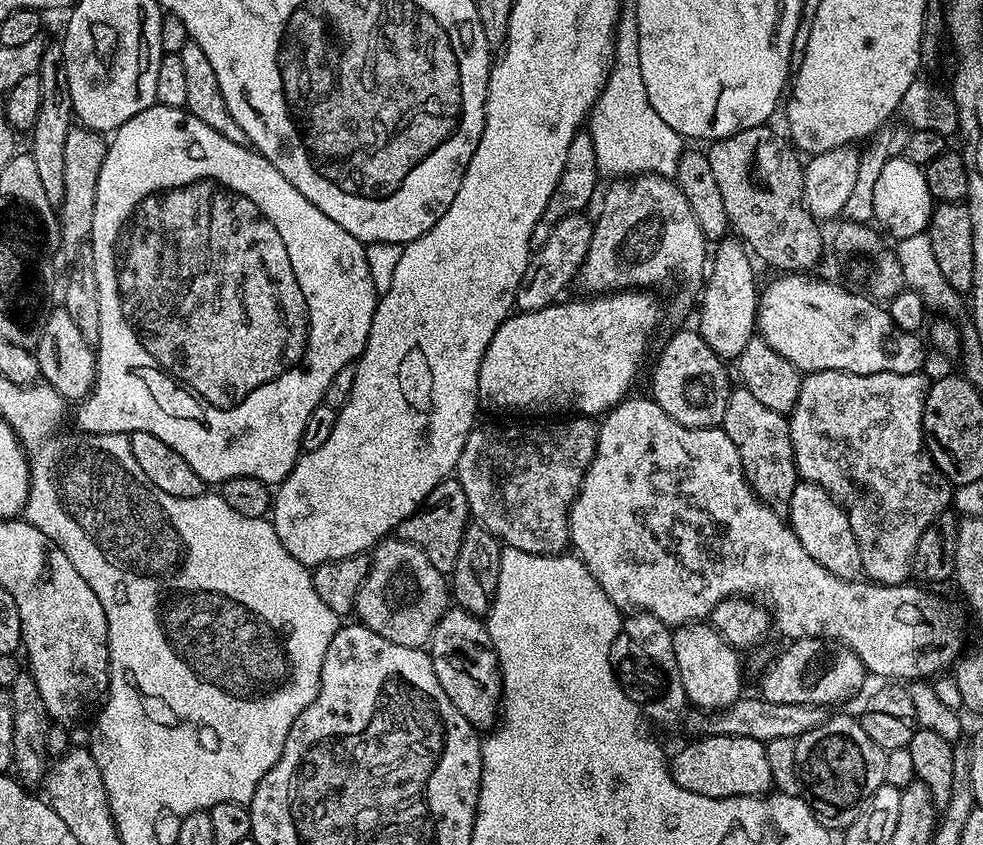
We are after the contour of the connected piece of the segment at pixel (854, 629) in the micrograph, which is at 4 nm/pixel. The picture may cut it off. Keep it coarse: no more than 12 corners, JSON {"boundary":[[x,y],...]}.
{"boundary":[[599,421],[568,539],[621,613],[759,598],[789,641],[932,678],[965,651],[912,582],[818,566],[723,427]]}

